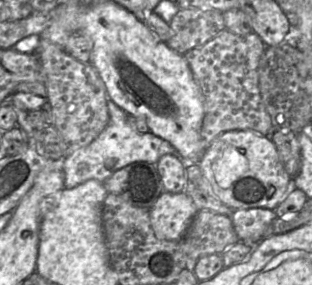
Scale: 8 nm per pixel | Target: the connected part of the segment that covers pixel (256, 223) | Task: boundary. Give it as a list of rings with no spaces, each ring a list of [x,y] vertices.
[[[266,208],[235,209],[230,217],[240,242],[251,246],[264,238],[267,228],[278,218],[275,210]]]

